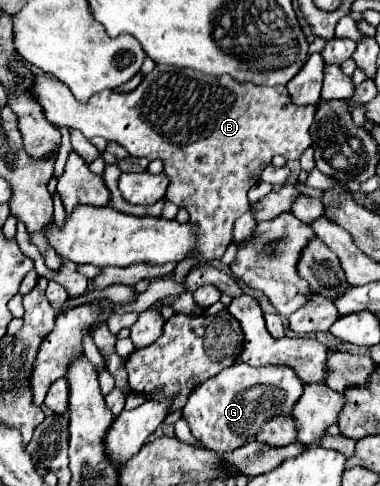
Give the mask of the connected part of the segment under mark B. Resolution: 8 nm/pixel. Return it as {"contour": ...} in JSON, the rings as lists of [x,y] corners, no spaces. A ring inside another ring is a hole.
{"contour":[[[153,69],[143,81],[141,85],[133,91],[133,93],[115,93],[115,91],[101,91],[97,93],[95,97],[89,99],[89,103],[79,103],[71,91],[67,89],[67,85],[63,85],[61,81],[53,81],[53,79],[47,79],[47,77],[35,77],[35,95],[39,97],[39,103],[43,105],[45,109],[45,117],[47,121],[55,123],[57,127],[73,127],[73,129],[79,129],[87,139],[93,139],[93,137],[103,137],[107,141],[117,141],[119,145],[123,145],[129,155],[133,157],[145,157],[149,161],[155,161],[155,159],[161,159],[163,161],[163,173],[167,175],[169,179],[169,187],[167,187],[167,201],[175,203],[177,207],[185,207],[189,211],[189,219],[193,223],[199,225],[197,229],[197,235],[199,235],[199,247],[195,251],[193,257],[189,257],[187,261],[183,261],[179,267],[175,267],[175,279],[177,281],[183,281],[183,277],[189,273],[189,269],[197,263],[203,263],[203,261],[213,261],[213,259],[221,259],[225,249],[233,243],[233,225],[235,221],[249,209],[249,199],[247,199],[247,191],[259,183],[259,175],[261,171],[271,163],[271,159],[275,155],[283,155],[285,159],[299,159],[301,153],[311,147],[311,135],[309,135],[309,129],[313,125],[313,117],[315,117],[315,105],[295,105],[291,101],[291,95],[287,93],[287,87],[285,85],[275,85],[275,87],[263,87],[263,85],[243,85],[243,83],[237,83],[233,81],[231,77],[211,77],[211,75],[203,75],[203,73],[197,73],[197,71],[179,71],[179,69],[169,69],[169,71],[161,71],[161,69]]]}

